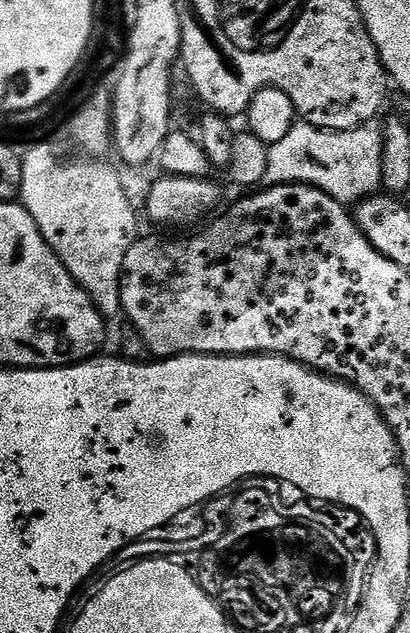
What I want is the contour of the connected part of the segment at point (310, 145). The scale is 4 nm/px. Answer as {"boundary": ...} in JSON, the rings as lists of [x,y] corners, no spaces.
{"boundary":[[[298,120],[282,140],[269,145],[264,182],[268,186],[315,186],[326,192],[326,196],[352,208],[381,189],[383,151],[384,131],[379,121],[362,123],[346,131],[334,131],[321,130]]]}

